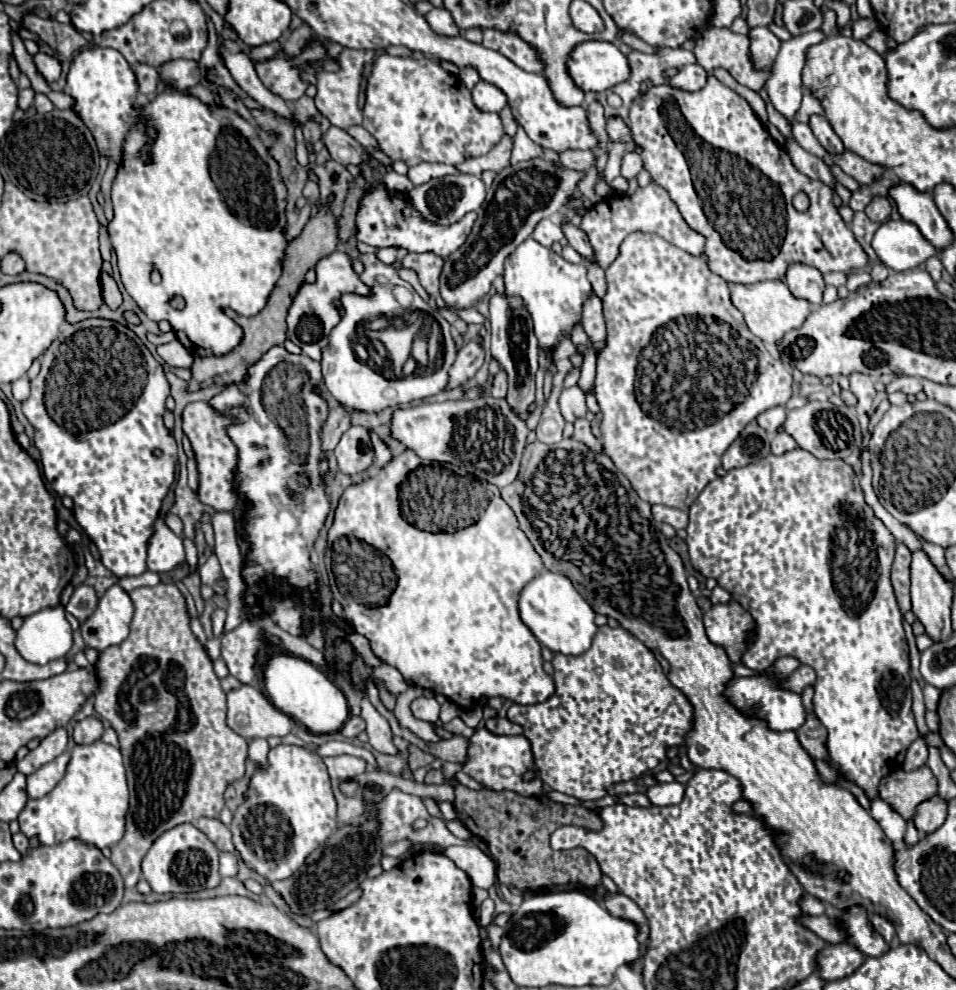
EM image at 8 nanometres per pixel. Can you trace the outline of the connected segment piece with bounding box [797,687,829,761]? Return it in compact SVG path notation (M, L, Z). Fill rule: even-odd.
M807 687L803 691L803 705L807 711L807 719L801 725L801 729L797 729L797 737L803 745L803 749L813 757L813 759L821 759L821 761L829 761L829 753L825 753L825 727L821 725L821 721L817 721L817 717L813 717L813 689Z

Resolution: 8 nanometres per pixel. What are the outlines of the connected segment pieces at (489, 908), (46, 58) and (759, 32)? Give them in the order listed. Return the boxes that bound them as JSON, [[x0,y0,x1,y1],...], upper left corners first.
[[478,898,495,927],[33,51,61,83],[749,27,781,69]]

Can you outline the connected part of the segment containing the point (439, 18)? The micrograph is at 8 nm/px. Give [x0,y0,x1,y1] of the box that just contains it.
[425,9,459,37]

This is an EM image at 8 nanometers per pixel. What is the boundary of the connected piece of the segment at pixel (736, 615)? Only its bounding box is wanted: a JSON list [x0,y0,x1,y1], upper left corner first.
[703,599,757,663]

